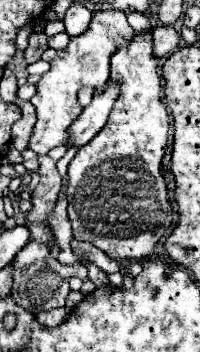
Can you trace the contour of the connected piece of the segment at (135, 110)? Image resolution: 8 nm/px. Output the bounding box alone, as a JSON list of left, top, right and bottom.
[68,32,174,260]

